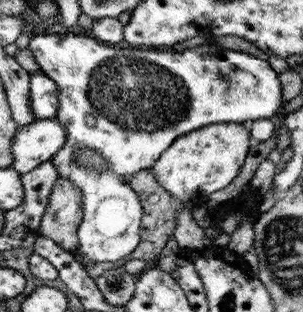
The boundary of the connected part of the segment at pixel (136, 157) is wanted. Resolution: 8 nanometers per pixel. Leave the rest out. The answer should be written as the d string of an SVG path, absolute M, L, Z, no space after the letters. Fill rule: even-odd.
M77 31L67 34L40 34L31 38L28 48L33 52L38 65L38 71L47 77L50 77L58 87L59 109L57 109L56 118L62 124L67 137L63 147L57 151L52 160L52 164L57 168L57 173L60 177L70 179L75 187L82 191L83 202L83 217L82 222L78 227L78 241L80 247L80 259L87 261L88 266L91 262L116 262L126 259L131 255L140 242L140 225L143 217L142 203L139 196L131 189L128 184L128 179L137 172L147 171L152 169L154 163L159 159L159 156L165 151L178 137L185 135L187 132L205 127L214 123L247 123L247 121L255 121L258 119L274 118L276 111L281 107L281 80L280 73L273 70L269 61L257 58L246 52L229 50L222 46L206 43L202 46L186 49L183 52L177 52L168 48L152 49L124 46L117 47L100 43L93 38L89 38L84 34L79 34ZM81 148L91 148L99 151L107 161L105 168L95 169L87 165L78 165L76 163L76 151Z

